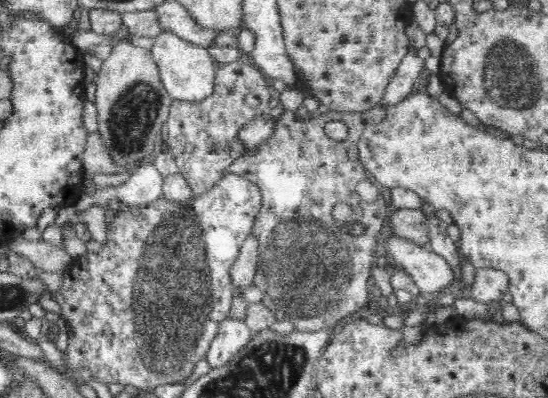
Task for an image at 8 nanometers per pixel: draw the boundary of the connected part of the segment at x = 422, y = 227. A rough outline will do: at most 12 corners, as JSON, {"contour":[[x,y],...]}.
{"contour":[[421,208],[394,209],[394,237],[428,243],[428,217]]}

